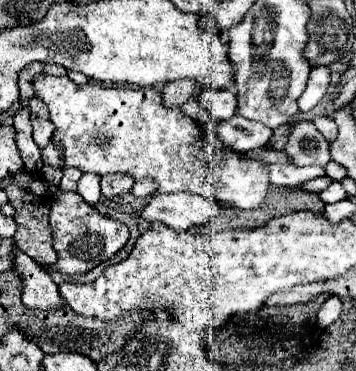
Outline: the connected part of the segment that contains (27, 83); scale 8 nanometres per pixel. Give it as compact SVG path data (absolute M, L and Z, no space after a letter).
M29 64L25 66L21 72L19 72L19 90L21 90L21 104L23 108L27 108L29 100L33 98L33 80L37 74L55 74L55 76L63 76L67 74L67 70L63 66L57 66L57 64Z

